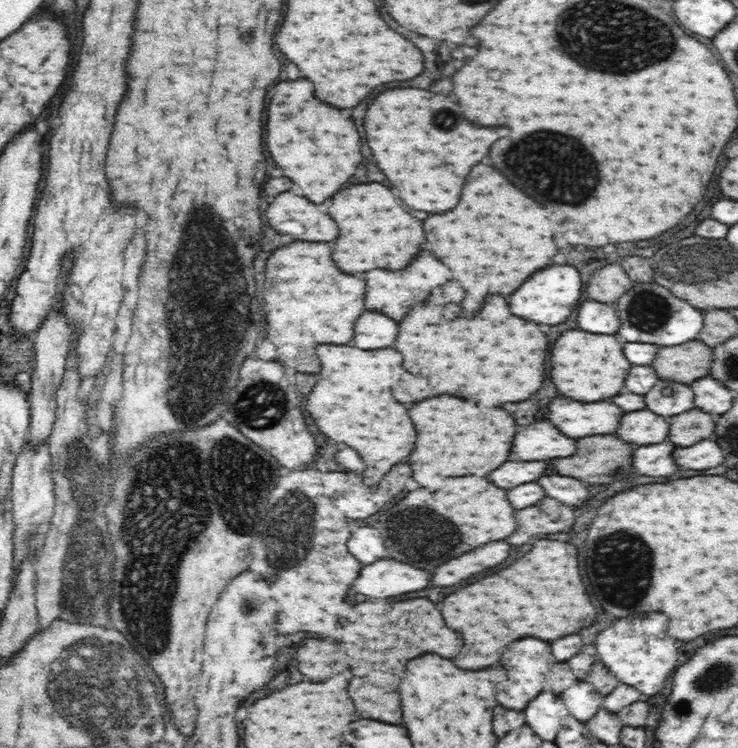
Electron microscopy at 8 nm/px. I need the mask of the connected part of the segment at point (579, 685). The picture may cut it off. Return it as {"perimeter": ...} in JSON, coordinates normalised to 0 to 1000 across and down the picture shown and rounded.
{"perimeter":[[[780,909],[770,922],[760,925],[767,947],[775,960],[794,965],[805,959],[810,948],[816,945],[816,930],[804,914],[794,910]]]}

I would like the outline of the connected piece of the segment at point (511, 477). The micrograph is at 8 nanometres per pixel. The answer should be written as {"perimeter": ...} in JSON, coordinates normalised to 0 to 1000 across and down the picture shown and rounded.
{"perimeter":[[[686,618],[672,626],[661,639],[675,652],[696,652],[710,644],[724,644],[734,634],[740,634],[740,618]]]}

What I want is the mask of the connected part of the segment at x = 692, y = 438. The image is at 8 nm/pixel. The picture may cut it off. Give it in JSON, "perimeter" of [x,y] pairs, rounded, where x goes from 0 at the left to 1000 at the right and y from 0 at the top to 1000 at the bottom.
{"perimeter":[[[943,544],[905,560],[908,572],[905,588],[916,596],[938,596],[967,580],[970,567],[967,559]]]}

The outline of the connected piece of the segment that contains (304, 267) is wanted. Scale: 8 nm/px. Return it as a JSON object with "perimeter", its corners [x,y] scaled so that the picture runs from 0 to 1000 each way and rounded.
{"perimeter":[[[409,321],[371,334],[360,350],[358,369],[358,441],[377,465],[377,481],[404,497],[431,497],[434,484],[425,471],[428,463],[469,460],[480,449],[480,430],[496,414],[493,369],[463,366],[442,324]]]}

